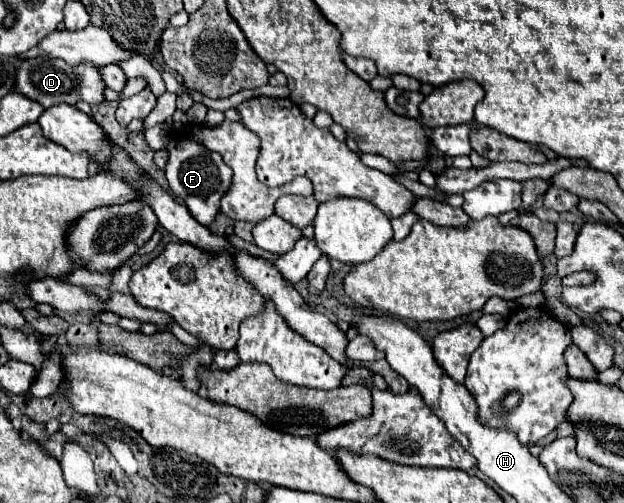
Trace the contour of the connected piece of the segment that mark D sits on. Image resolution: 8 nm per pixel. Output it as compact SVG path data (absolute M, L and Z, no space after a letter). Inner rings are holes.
M34 57L26 59L18 69L18 85L16 91L38 101L44 107L52 107L58 103L76 105L78 101L86 101L90 105L98 105L104 101L104 79L100 73L100 65L82 61L78 65L68 65L62 59L50 59L50 57Z

